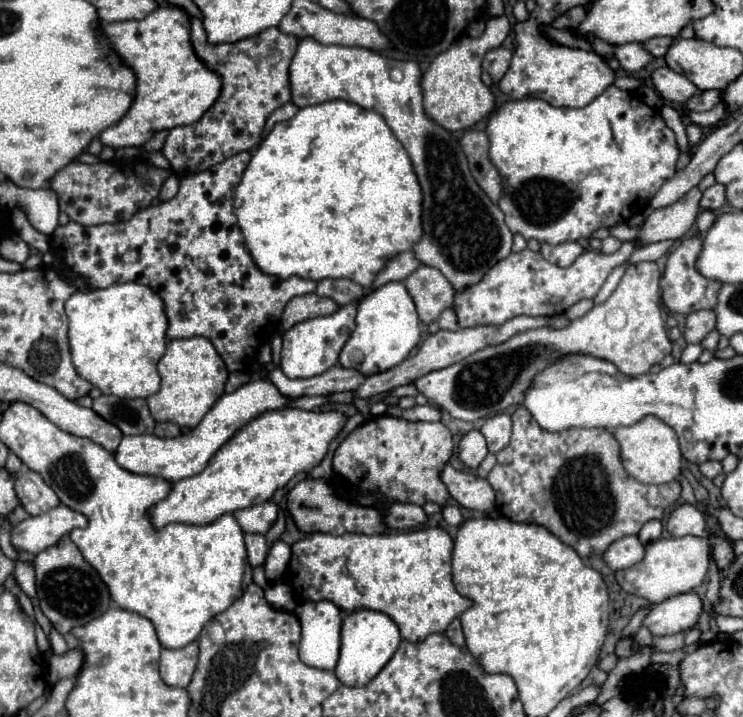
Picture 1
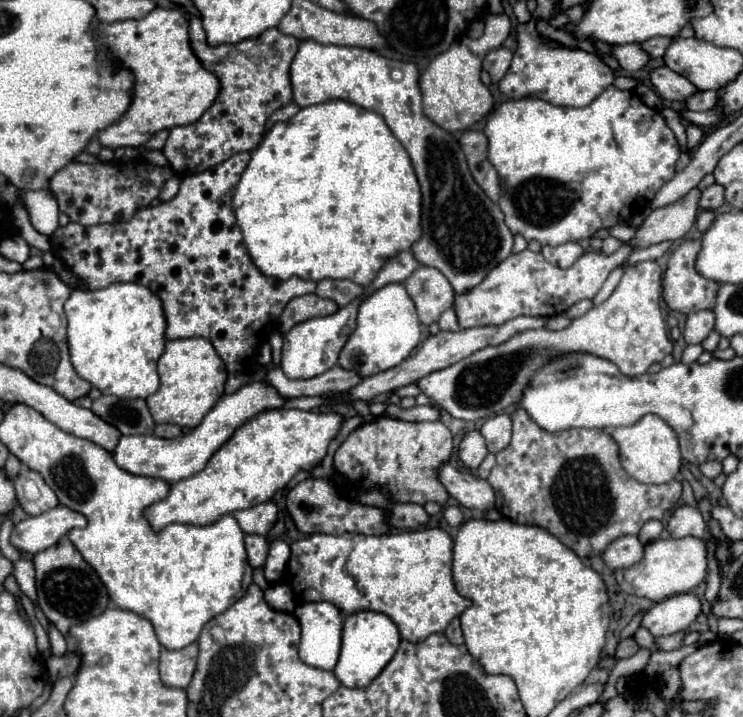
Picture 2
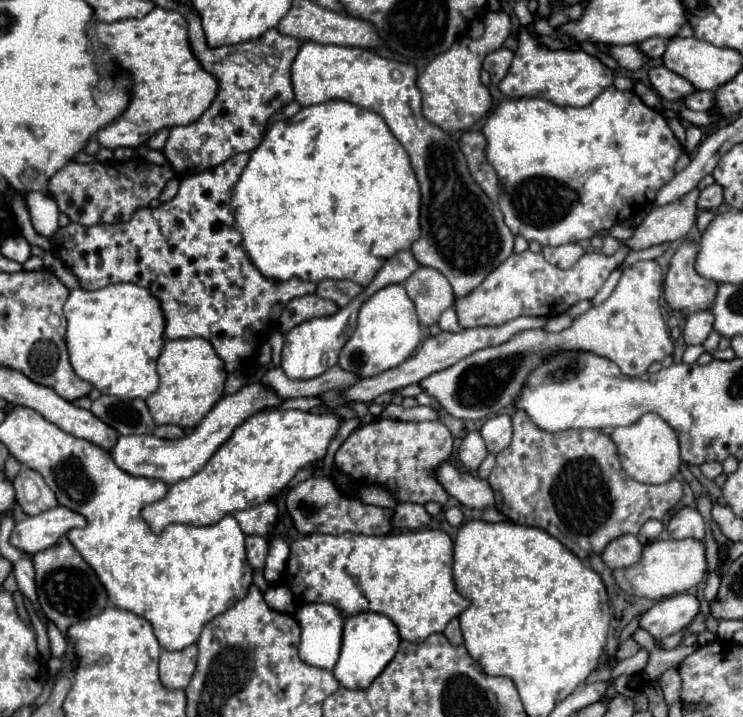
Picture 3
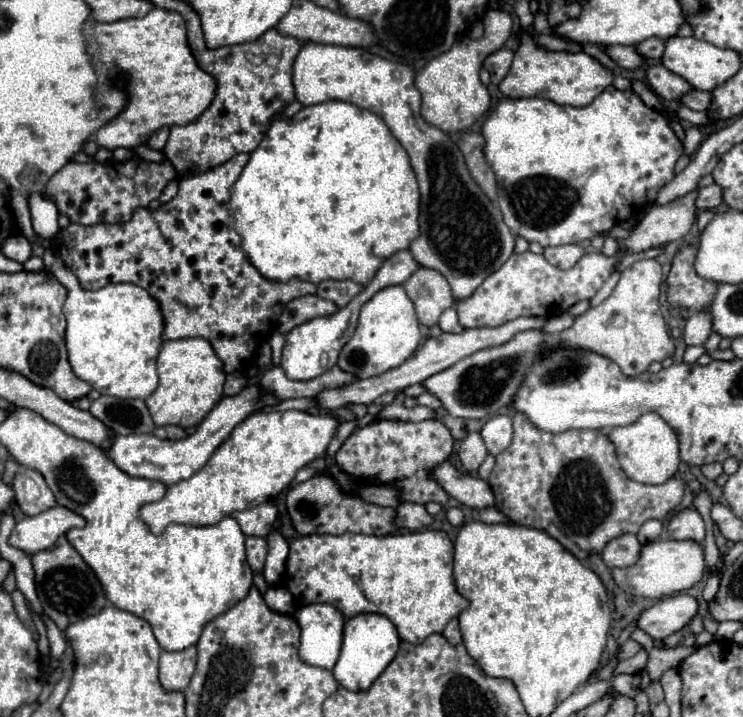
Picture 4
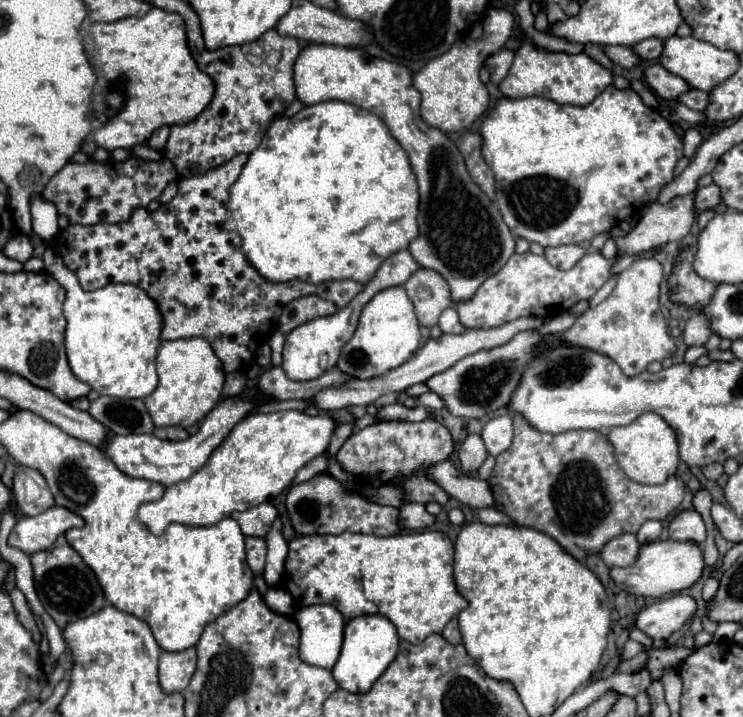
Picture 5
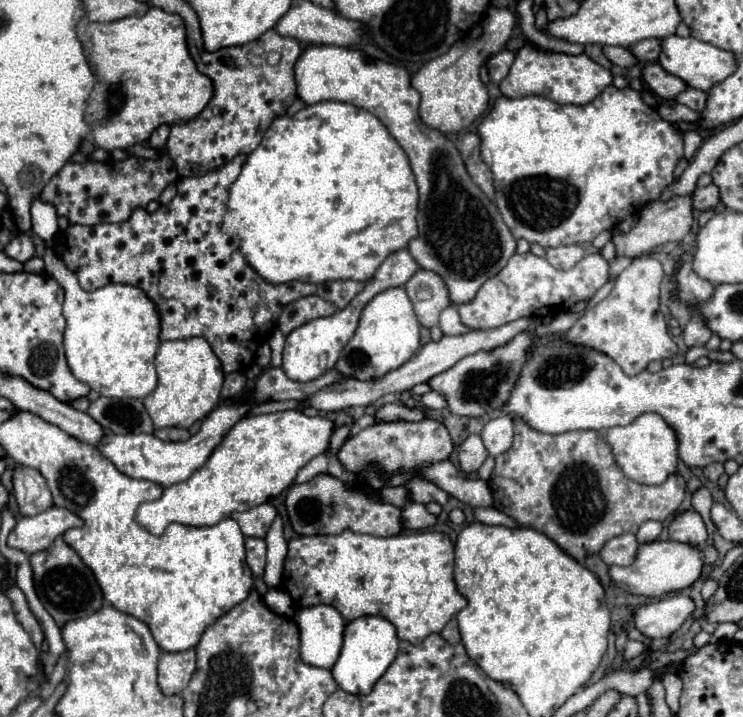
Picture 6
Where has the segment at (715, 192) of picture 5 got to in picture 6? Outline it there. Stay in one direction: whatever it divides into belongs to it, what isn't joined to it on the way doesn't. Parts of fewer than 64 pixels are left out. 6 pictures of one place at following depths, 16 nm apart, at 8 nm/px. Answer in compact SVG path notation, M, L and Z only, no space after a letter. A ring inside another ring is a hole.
M710 184L706 188L696 188L692 194L692 208L696 208L696 210L716 208L718 202L720 202L720 194L714 184Z

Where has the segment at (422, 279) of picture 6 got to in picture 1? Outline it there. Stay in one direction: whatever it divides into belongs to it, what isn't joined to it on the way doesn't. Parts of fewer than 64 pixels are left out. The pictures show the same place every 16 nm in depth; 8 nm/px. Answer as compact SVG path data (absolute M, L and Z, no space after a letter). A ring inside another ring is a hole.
M418 266L406 280L404 286L412 296L420 322L432 324L438 316L452 308L454 302L454 288L448 284L444 274L430 266Z

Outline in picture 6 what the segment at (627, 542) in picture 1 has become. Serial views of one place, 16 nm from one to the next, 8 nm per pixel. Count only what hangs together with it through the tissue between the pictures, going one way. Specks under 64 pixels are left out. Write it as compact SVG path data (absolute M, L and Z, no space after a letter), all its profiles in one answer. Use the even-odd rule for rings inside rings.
M620 534L620 536L614 536L612 540L608 540L598 554L608 566L612 566L612 564L628 566L628 564L632 564L636 550L638 550L636 536L634 534Z

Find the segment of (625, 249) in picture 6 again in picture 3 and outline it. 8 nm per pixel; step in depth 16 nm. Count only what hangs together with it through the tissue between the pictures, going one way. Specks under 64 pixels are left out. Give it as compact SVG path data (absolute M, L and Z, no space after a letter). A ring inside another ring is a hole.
M692 190L688 196L682 196L676 202L652 206L644 220L636 226L634 234L628 240L620 240L620 244L630 252L636 252L656 244L682 240L696 222L696 196L698 190Z

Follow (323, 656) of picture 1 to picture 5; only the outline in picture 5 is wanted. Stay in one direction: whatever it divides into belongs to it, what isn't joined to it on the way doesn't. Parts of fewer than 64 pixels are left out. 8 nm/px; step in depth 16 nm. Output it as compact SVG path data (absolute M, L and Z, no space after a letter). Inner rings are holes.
M316 604L300 608L294 622L300 628L300 658L310 666L332 670L342 648L344 616L330 604Z

